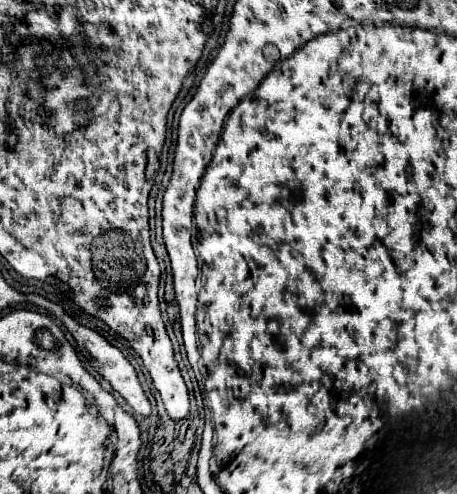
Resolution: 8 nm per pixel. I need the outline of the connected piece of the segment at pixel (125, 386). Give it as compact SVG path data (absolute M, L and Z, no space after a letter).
M70 316L66 318L64 326L66 326L66 328L70 330L70 334L74 336L78 348L80 348L80 350L86 350L90 356L94 356L98 374L104 376L104 378L112 384L112 388L118 390L118 392L124 396L124 400L132 406L132 410L134 410L136 414L150 416L150 402L148 402L148 398L144 396L144 390L142 390L142 386L140 386L140 382L138 382L138 376L136 376L136 370L134 370L132 364L124 358L124 354L122 354L116 346L112 346L110 342L106 342L98 332L90 330L90 328L86 328L86 326L80 326L80 324L78 324L76 320L72 320Z

